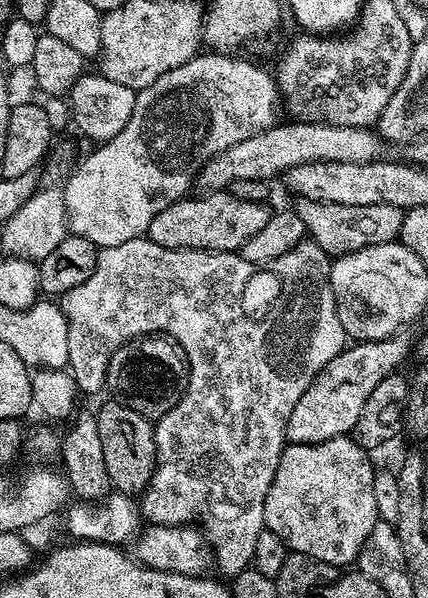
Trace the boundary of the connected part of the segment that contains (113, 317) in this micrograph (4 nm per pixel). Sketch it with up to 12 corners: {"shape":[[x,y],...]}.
{"shape":[[152,239],[61,297],[76,392],[187,355],[141,511],[252,566],[301,393],[348,346],[332,256]]}

